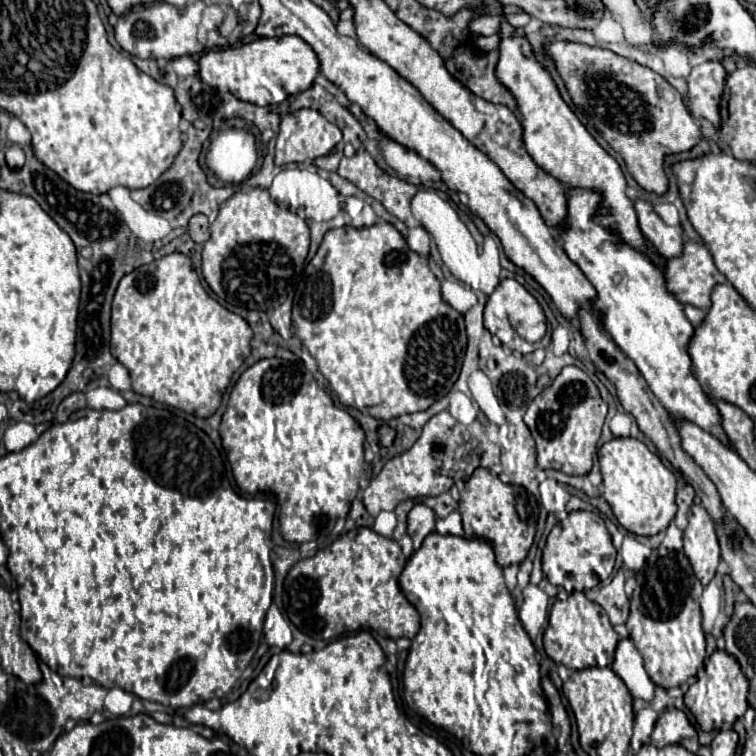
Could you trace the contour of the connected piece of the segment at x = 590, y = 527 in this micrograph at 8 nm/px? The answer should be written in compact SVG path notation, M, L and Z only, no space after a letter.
M577 510L569 512L569 516L557 522L549 532L543 548L543 572L551 584L565 588L569 593L585 591L599 586L611 576L615 554L617 550L603 518L589 510Z

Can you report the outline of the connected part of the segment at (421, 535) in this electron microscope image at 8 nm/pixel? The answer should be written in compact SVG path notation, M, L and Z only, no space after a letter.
M415 504L407 516L407 534L413 540L413 546L419 548L427 534L435 530L435 514L425 504Z

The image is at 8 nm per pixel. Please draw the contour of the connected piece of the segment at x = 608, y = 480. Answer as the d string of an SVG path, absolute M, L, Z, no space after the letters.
M613 438L599 448L603 498L623 528L639 536L653 536L669 526L677 514L675 474L637 438Z

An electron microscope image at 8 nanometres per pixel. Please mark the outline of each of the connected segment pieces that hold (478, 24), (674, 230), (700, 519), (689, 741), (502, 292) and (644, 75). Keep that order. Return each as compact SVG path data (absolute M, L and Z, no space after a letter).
M481 16L476 17L471 24L469 24L469 31L471 34L480 34L489 36L499 32L501 24L501 16Z
M635 200L635 210L639 218L639 228L651 248L663 256L673 258L681 254L683 248L683 230L681 226L667 226L653 210L653 206L645 200Z
M693 504L689 508L689 524L685 528L685 556L689 558L695 576L707 584L717 570L721 560L721 550L717 542L715 522L709 518L707 510L701 504Z
M671 708L659 714L659 720L655 724L655 730L651 734L651 742L655 746L667 746L667 744L681 744L689 752L699 750L699 740L697 740L697 730L687 718L683 710Z
M507 278L501 280L493 296L489 298L489 304L485 306L485 328L495 334L507 348L521 350L525 354L533 352L535 346L539 346L541 338L547 334L547 320L539 302L517 280Z
M553 42L547 48L561 78L579 108L589 110L595 128L609 146L623 156L629 174L641 188L657 196L667 192L665 158L691 150L703 140L701 126L689 114L681 94L653 70L617 56L611 50L573 42Z

